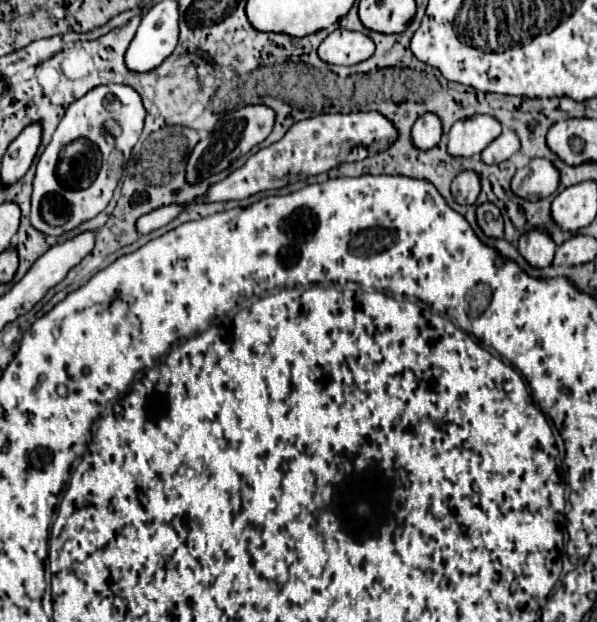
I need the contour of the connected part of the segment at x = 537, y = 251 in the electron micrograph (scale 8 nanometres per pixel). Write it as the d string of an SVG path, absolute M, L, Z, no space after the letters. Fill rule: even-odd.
M532 230L520 236L520 254L526 258L526 262L534 268L546 268L552 258L554 258L554 250L556 244L552 242L552 238L540 230Z

